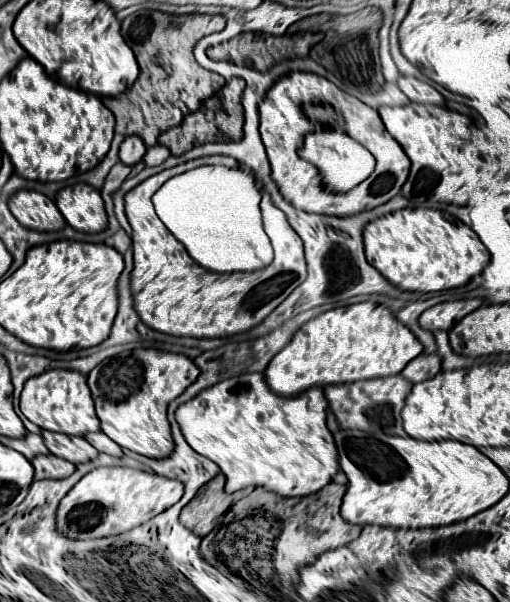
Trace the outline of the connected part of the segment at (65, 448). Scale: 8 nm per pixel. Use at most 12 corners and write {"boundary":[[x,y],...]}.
{"boundary":[[42,431],[52,455],[74,465],[88,463],[98,451],[84,437]]}

